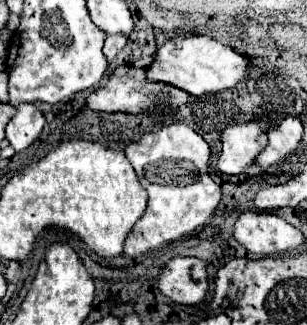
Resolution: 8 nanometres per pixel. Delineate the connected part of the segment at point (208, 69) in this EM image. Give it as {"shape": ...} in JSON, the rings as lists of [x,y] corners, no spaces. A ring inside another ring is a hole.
{"shape":[[[186,35],[182,41],[168,41],[156,53],[154,63],[148,67],[150,81],[170,83],[188,91],[194,97],[222,93],[224,89],[234,89],[250,77],[250,61],[246,55],[236,53],[232,47],[226,47],[206,35]]]}

